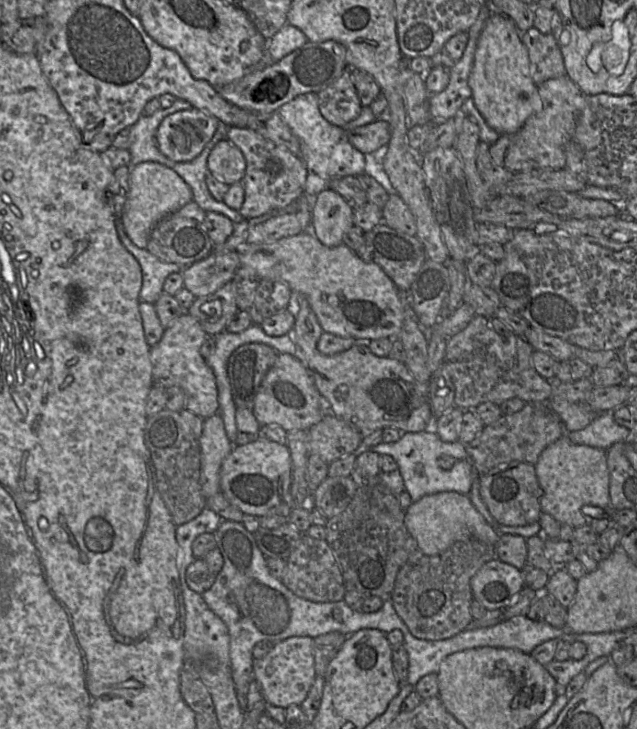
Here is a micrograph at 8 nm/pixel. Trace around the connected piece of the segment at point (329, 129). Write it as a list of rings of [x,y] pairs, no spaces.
[[[316,92],[298,95],[283,104],[277,112],[300,141],[300,158],[307,169],[304,195],[315,197],[321,191],[330,189],[329,184],[333,179],[363,173],[365,155],[350,143],[342,127],[331,124],[322,116]]]

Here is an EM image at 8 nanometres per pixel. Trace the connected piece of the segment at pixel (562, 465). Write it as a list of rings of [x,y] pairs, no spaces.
[[[563,435],[543,450],[535,464],[535,471],[542,490],[541,511],[551,515],[560,524],[567,524],[574,529],[586,526],[582,507],[588,505],[605,509],[610,502],[605,450],[574,444]]]

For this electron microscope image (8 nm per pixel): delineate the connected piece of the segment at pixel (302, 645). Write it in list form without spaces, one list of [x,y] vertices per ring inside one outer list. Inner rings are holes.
[[[292,636],[274,644],[262,658],[253,660],[253,679],[259,684],[266,702],[276,707],[287,708],[292,704],[301,705],[316,677],[313,654],[313,638],[309,636]]]

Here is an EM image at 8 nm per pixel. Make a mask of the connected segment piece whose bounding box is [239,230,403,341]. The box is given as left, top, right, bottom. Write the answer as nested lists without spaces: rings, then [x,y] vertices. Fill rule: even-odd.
[[[306,230],[271,243],[246,245],[239,251],[240,263],[256,270],[260,279],[271,278],[285,282],[294,294],[306,296],[324,332],[356,341],[380,338],[397,339],[403,323],[403,307],[400,291],[383,269],[375,263],[364,261],[346,244],[328,247]]]

